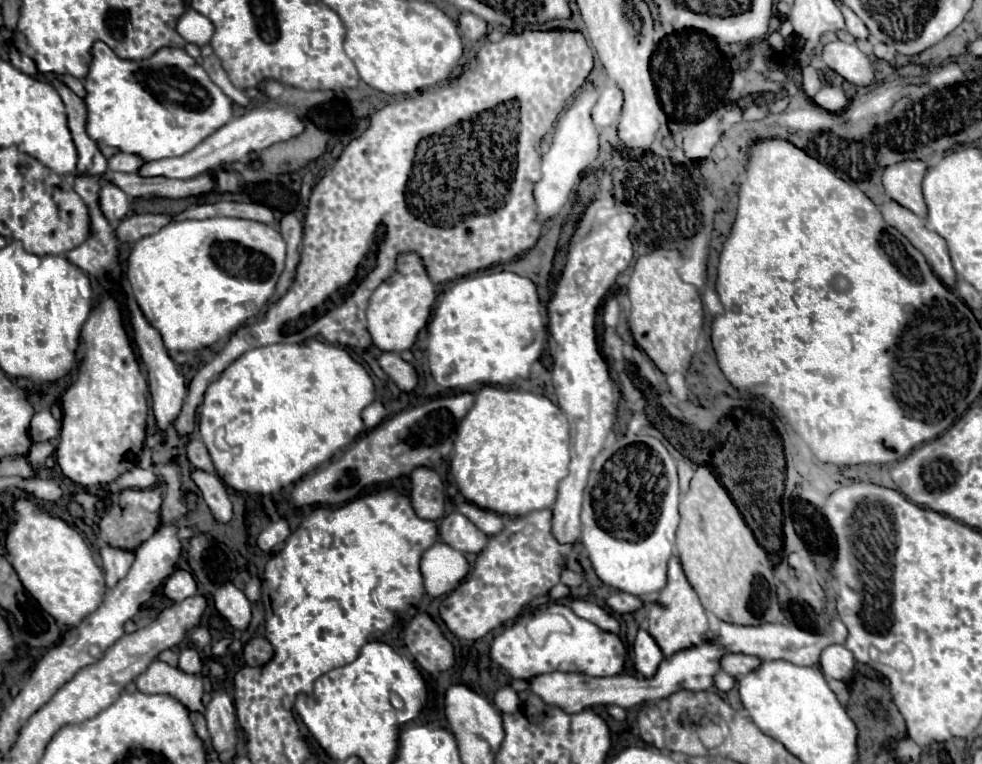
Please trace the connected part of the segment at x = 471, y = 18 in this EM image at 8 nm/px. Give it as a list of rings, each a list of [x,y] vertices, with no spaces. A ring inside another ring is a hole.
[[[461,13],[461,15],[459,15],[459,31],[461,31],[461,35],[463,35],[465,39],[477,41],[477,39],[485,37],[485,33],[487,33],[487,23],[485,23],[481,17],[473,15],[473,13]]]

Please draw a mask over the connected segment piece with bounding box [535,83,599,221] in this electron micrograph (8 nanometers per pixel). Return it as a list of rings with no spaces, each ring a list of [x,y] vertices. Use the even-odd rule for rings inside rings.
[[[587,83],[575,95],[569,111],[565,111],[557,121],[551,149],[549,149],[549,153],[543,155],[543,177],[535,185],[535,201],[537,201],[541,221],[547,221],[561,211],[561,207],[569,199],[569,193],[573,191],[573,187],[581,181],[583,171],[587,171],[587,167],[595,161],[595,157],[599,153],[599,135],[591,121],[591,107],[595,105],[597,95],[599,95],[599,91],[595,91]]]

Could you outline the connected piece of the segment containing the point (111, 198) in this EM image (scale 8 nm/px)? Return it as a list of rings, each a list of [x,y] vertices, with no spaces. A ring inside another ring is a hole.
[[[101,185],[99,209],[111,225],[117,225],[127,215],[129,203],[131,203],[129,197],[121,189],[115,189],[115,185]]]

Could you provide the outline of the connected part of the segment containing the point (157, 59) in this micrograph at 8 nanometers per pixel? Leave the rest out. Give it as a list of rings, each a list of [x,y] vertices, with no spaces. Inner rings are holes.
[[[95,41],[91,47],[91,65],[89,73],[83,79],[85,85],[85,105],[87,105],[87,135],[99,145],[115,147],[123,153],[137,155],[143,161],[179,157],[189,153],[199,145],[199,141],[207,139],[215,129],[221,129],[233,117],[231,99],[209,79],[205,69],[185,53],[185,49],[163,47],[147,59],[131,61],[121,59],[113,53],[109,45],[103,41]],[[139,71],[181,71],[187,77],[195,79],[203,93],[199,91],[199,99],[205,99],[203,109],[183,107],[159,99],[151,93],[145,81],[139,81],[135,73]]]

